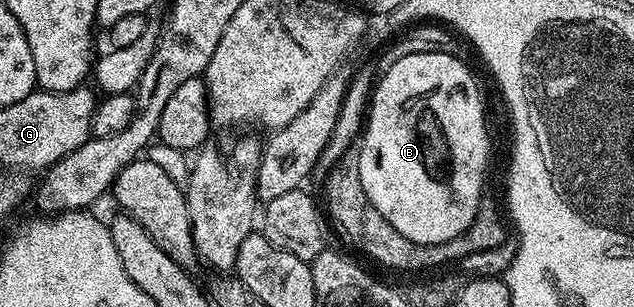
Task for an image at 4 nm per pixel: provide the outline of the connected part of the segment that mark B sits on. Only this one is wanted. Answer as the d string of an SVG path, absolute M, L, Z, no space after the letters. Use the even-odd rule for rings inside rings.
M421 51L412 53L408 57L400 57L390 67L381 72L382 80L377 80L372 91L372 98L368 103L368 118L364 123L364 130L360 135L360 185L364 185L364 193L368 193L368 201L376 205L376 209L396 229L396 233L404 233L408 241L416 241L420 245L440 245L452 241L463 235L472 225L479 207L484 202L482 196L482 182L486 179L486 158L490 155L490 135L486 132L486 111L482 108L482 95L478 92L478 83L474 75L465 67L463 60L448 53L436 51Z

